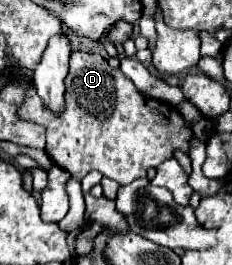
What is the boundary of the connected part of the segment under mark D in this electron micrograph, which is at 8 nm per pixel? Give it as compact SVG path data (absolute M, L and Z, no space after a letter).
M73 53L65 85L67 109L61 117L53 117L53 113L41 105L33 85L19 115L45 125L47 155L55 165L69 171L73 179L81 181L89 171L97 169L105 177L127 185L137 177L145 177L149 167L159 167L171 159L175 149L189 149L191 129L185 125L181 113L169 103L147 99L121 69L113 69L101 55Z

